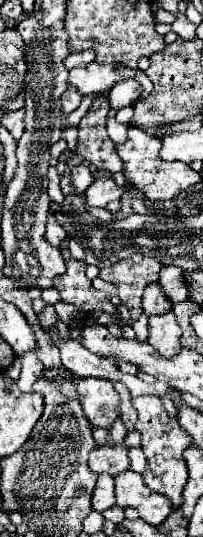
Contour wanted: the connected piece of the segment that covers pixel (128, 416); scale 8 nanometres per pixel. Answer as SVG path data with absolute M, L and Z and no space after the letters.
M116 383L116 391L120 393L120 397L122 397L122 421L126 423L126 429L128 431L136 431L136 427L134 427L134 423L136 423L136 413L134 413L134 407L130 405L130 393L128 393L128 389L122 385L122 383Z

